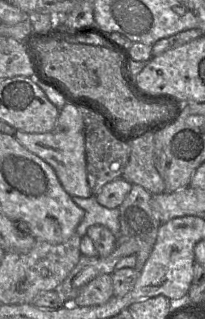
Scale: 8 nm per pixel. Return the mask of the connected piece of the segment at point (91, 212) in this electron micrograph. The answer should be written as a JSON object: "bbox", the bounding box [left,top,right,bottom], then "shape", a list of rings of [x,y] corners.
{"bbox":[72,196,120,238],"shape":[[[74,196],[72,200],[85,211],[85,216],[76,229],[76,233],[82,238],[86,236],[87,230],[93,225],[107,227],[115,236],[120,232],[119,209],[108,209],[100,205],[96,196],[81,198]]]}

